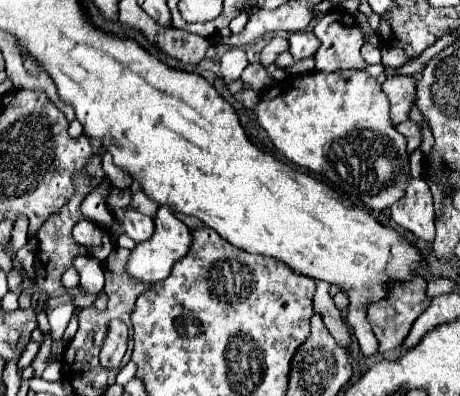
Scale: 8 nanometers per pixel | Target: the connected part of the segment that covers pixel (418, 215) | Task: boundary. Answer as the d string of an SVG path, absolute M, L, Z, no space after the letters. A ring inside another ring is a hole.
M412 179L406 195L390 207L390 215L418 239L434 241L434 203L426 179Z

